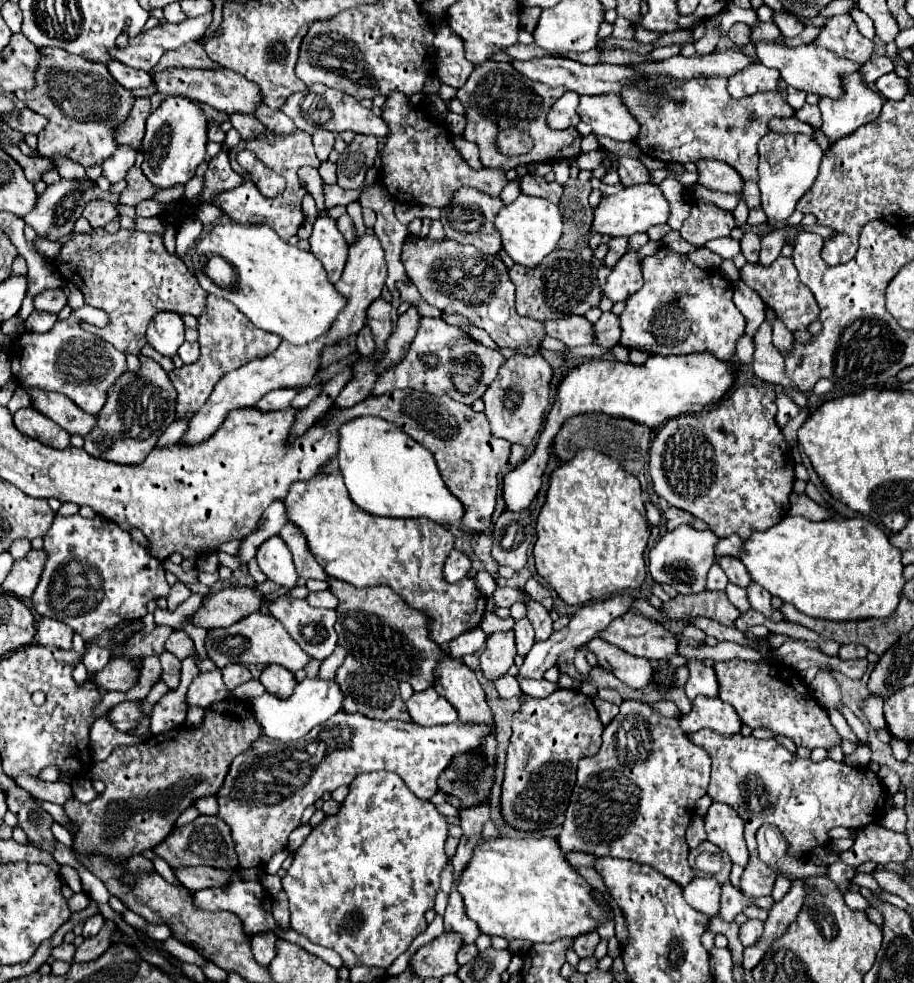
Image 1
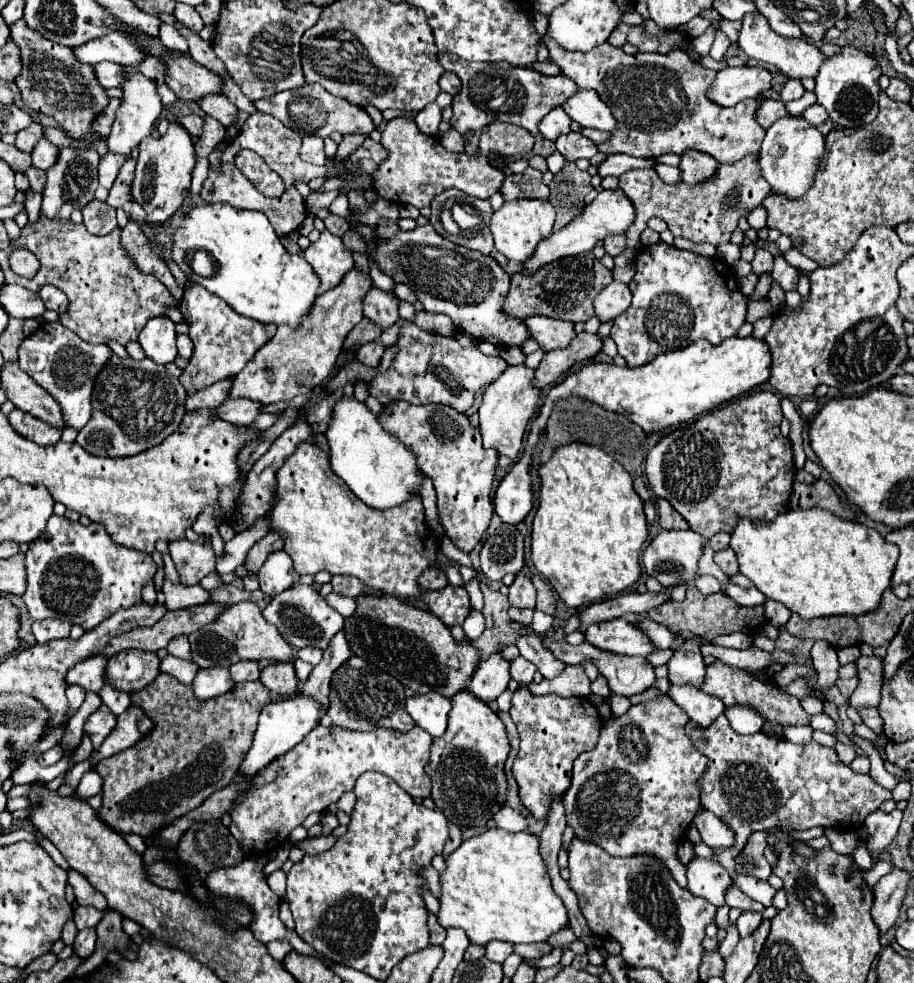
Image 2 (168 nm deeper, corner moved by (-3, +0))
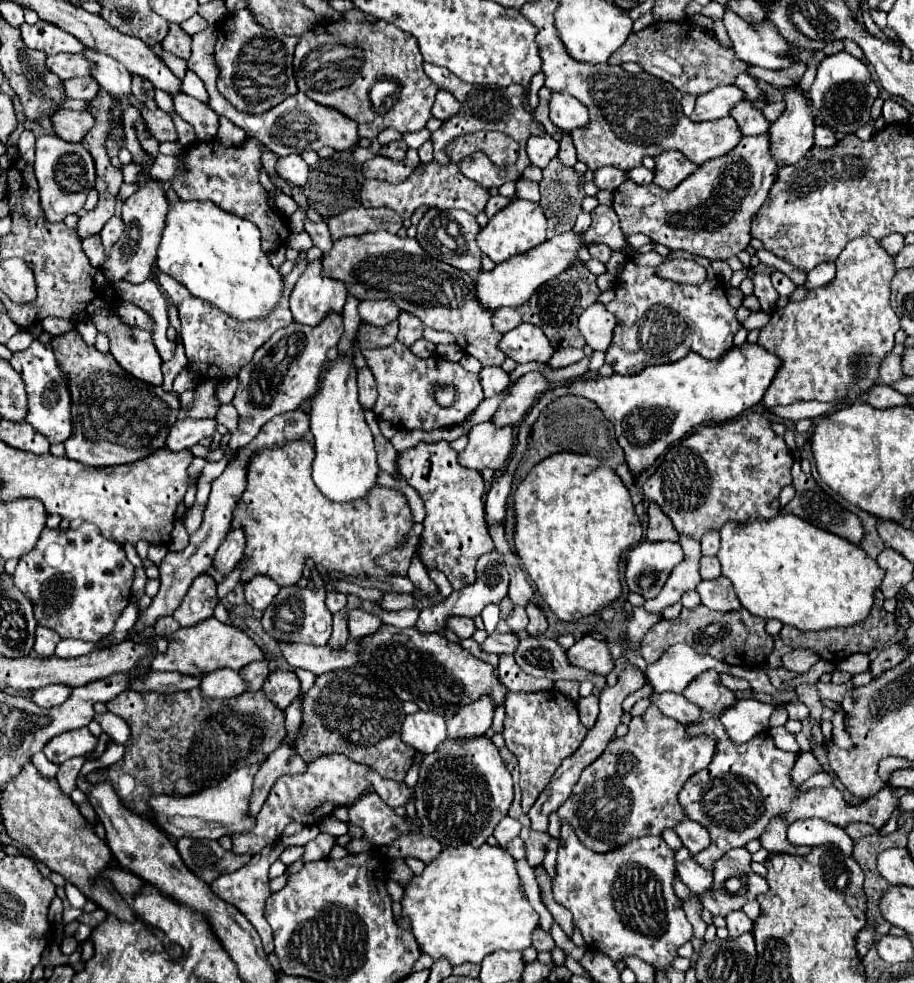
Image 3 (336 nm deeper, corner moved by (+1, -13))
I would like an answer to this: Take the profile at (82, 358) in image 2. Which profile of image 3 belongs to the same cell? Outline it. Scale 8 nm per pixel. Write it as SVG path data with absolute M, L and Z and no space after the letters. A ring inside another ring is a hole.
M34 340L30 348L22 352L14 352L10 364L22 376L26 386L26 394L28 394L26 422L32 424L34 430L44 434L50 442L64 442L72 430L70 392L66 390L66 380L62 378L62 372L58 372L58 364L54 362L54 352L50 350L50 344L42 344Z

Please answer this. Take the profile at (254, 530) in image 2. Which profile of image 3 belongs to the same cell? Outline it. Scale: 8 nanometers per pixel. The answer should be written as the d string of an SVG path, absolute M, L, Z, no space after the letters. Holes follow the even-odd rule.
M202 574L200 578L194 578L190 590L186 592L180 606L174 610L174 618L180 622L180 626L194 626L214 614L214 608L218 604L216 598L216 582Z

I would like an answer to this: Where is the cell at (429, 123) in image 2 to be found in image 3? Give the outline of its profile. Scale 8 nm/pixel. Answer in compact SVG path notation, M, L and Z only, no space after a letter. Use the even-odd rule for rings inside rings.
M408 150L404 162L394 162L386 156L376 156L376 158L364 162L362 174L364 174L364 178L378 178L378 180L384 180L390 184L398 184L398 182L404 182L412 174L412 170L418 166L418 162L420 160L418 160L416 150Z

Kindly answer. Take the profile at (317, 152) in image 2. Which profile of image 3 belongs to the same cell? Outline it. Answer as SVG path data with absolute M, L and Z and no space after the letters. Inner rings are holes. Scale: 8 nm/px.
M290 154L276 162L276 174L290 186L304 186L308 180L308 172L308 164L298 154Z

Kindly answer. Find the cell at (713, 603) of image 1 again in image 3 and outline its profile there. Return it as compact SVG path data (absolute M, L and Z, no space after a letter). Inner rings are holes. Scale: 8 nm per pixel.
M696 606L692 610L682 608L682 612L678 614L676 620L660 620L658 624L654 624L642 644L640 644L640 654L642 658L650 664L654 662L654 658L660 658L662 652L678 642L684 642L688 646L692 646L698 652L710 654L726 664L742 664L742 666L764 666L768 656L774 650L774 640L772 636L766 632L766 620L752 616L748 610L736 610L736 612L714 612L706 606Z

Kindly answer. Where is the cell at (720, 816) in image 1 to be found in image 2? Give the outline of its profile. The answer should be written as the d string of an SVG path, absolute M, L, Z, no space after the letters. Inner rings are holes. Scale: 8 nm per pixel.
M702 811L696 817L696 827L702 835L702 841L716 849L730 849L734 847L734 831L714 813Z

